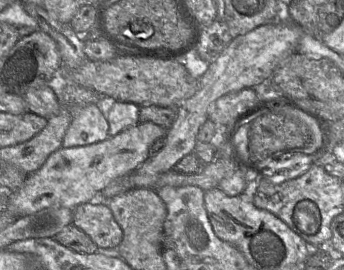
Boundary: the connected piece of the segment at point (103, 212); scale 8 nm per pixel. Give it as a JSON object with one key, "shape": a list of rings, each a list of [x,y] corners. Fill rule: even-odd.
{"shape":[[[107,203],[78,205],[73,210],[72,224],[82,230],[97,247],[118,248],[123,238],[123,231]]]}

